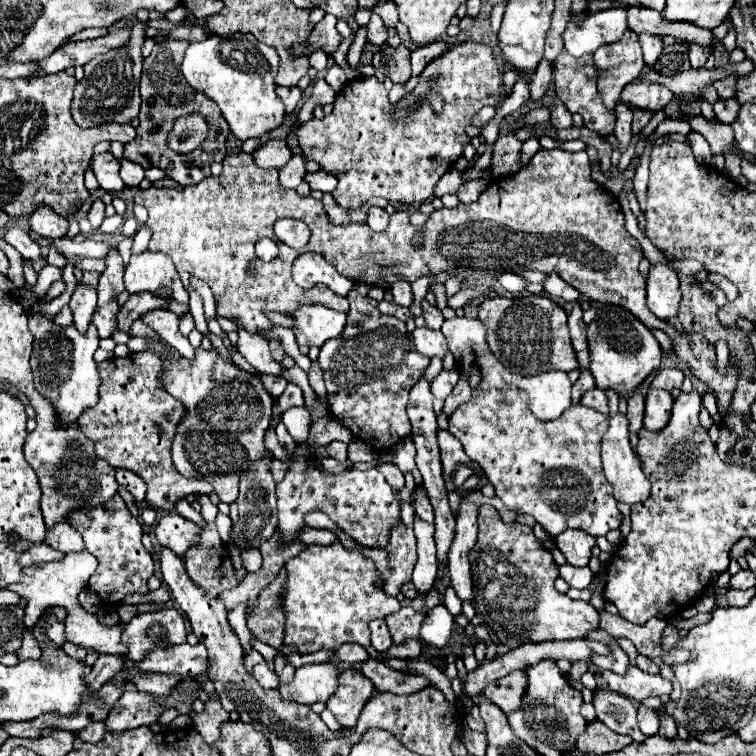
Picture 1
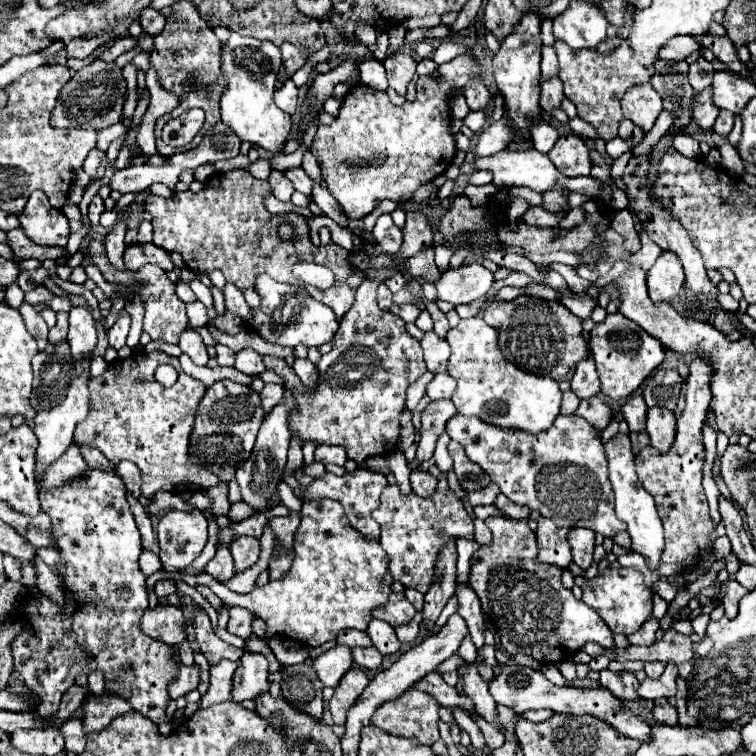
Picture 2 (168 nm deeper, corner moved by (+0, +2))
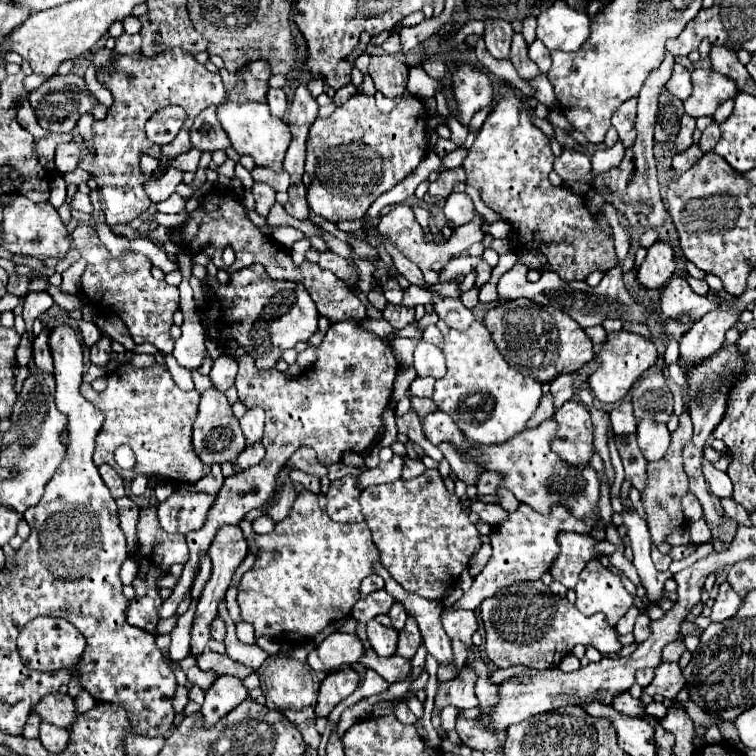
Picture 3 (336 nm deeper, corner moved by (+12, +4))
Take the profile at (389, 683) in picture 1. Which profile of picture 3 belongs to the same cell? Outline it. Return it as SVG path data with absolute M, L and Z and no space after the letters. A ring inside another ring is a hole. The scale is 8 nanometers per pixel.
M462 715L456 719L456 731L458 731L462 743L468 745L470 749L476 749L476 751L496 751L496 747L500 747L500 743L498 743L494 733L490 733L486 729L480 729L476 725L476 721L464 719Z

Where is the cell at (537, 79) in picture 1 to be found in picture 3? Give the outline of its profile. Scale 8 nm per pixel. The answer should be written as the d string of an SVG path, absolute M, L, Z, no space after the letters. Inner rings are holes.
M536 39L536 41L528 47L528 51L530 51L530 59L538 65L538 69L540 69L542 73L548 73L548 69L550 69L550 51L544 47L544 43Z

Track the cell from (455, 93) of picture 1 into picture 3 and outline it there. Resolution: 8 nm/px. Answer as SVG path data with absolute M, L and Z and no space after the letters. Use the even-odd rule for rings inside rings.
M364 93L352 95L326 119L318 117L310 127L306 149L310 211L332 223L362 219L382 193L398 185L424 159L428 149L426 123L428 113L418 97L400 99L390 113L380 113L374 97Z

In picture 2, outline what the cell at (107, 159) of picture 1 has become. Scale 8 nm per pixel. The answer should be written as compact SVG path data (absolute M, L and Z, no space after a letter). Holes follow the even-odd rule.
M92 149L92 153L88 153L88 157L86 157L86 161L84 161L84 171L86 171L90 177L94 177L94 175L98 173L98 167L100 167L104 155L106 155L106 153L102 153L100 149Z

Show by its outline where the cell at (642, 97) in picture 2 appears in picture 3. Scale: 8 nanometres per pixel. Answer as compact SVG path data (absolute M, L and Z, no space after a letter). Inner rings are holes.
M628 99L628 103L622 103L618 111L612 115L612 127L618 131L618 139L624 143L624 147L632 147L636 141L636 99Z

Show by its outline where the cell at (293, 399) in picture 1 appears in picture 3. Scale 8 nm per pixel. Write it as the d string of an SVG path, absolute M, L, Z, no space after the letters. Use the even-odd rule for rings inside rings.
M256 443L254 447L248 447L248 449L244 449L244 451L240 453L238 465L240 465L242 469L248 469L248 467L260 463L262 459L264 459L264 445L262 445L262 443Z

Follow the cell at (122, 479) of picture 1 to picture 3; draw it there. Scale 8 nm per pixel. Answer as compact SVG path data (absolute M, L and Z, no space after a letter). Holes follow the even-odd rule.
M100 465L98 471L100 471L102 481L104 481L104 483L108 485L108 489L112 491L112 497L114 497L114 499L120 499L120 497L126 495L126 491L124 491L124 481L122 481L122 477L120 477L112 467Z

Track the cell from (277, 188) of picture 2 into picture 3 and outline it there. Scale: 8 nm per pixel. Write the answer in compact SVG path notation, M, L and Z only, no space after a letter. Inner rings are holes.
M254 183L254 187L252 187L252 193L254 193L254 199L256 199L256 213L260 215L260 217L268 217L268 211L270 211L270 207L276 203L276 199L274 199L274 189L270 187L270 185L266 185L266 183Z

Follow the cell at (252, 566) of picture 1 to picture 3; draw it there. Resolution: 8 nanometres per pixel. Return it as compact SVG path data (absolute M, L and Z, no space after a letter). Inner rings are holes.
M224 525L224 527L220 527L220 531L216 533L216 537L214 537L210 549L208 549L208 555L212 559L212 577L206 583L206 587L204 587L204 591L200 595L198 607L196 607L196 615L194 615L194 623L192 623L192 631L190 631L190 655L196 657L196 655L200 655L206 649L206 643L210 641L210 623L218 615L218 603L224 597L226 589L230 587L232 573L244 561L246 553L248 553L248 543L246 543L246 537L244 537L242 529L238 525Z

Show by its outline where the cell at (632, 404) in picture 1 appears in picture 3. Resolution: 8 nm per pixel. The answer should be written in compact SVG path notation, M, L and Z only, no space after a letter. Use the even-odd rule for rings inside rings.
M622 401L620 405L616 405L610 411L610 421L612 421L612 431L616 435L628 435L628 433L636 433L636 417L632 415L632 403L630 401Z

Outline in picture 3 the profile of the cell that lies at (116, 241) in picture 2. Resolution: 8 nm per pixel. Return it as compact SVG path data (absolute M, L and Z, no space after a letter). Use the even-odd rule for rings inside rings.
M180 47L162 51L154 57L146 57L142 53L118 55L116 51L110 49L98 49L92 57L92 63L96 69L98 83L112 93L114 103L104 121L94 121L92 125L94 139L90 143L88 141L82 143L84 151L80 157L80 167L96 179L106 223L114 227L120 223L134 221L140 213L144 213L152 205L150 197L144 191L144 183L148 179L140 171L138 165L140 157L142 155L156 157L158 169L164 173L170 159L188 153L192 149L190 127L196 115L200 115L210 105L222 103L226 91L218 73L210 73L204 65L196 63L192 53ZM166 105L180 105L188 113L188 117L172 143L156 145L146 137L144 123L152 117L154 111Z

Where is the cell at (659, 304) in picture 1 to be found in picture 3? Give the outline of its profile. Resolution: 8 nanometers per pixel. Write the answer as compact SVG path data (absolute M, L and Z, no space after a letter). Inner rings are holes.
M656 241L648 247L648 255L638 269L638 281L646 289L662 289L674 275L674 253L664 241Z

